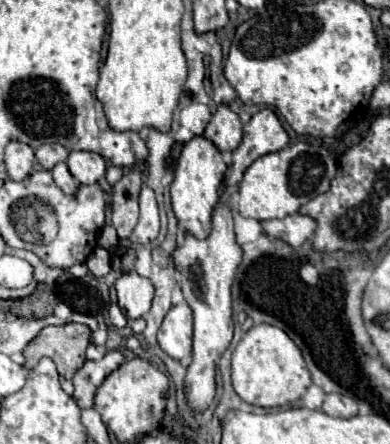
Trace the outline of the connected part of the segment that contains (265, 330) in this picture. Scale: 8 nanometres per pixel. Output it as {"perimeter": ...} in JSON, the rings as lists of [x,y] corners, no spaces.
{"perimeter":[[[256,324],[242,336],[232,352],[232,384],[244,402],[262,408],[278,408],[300,400],[312,380],[300,350],[288,334],[270,324]]]}

